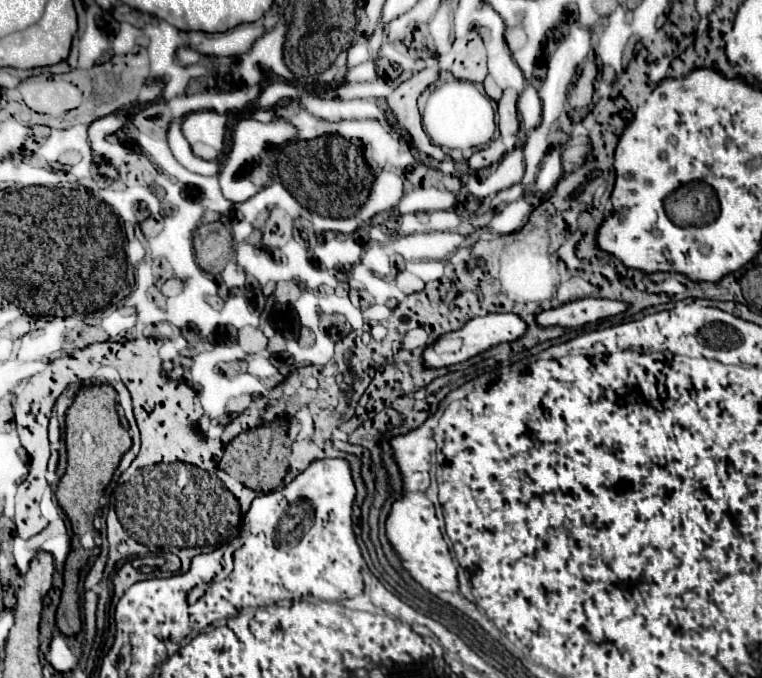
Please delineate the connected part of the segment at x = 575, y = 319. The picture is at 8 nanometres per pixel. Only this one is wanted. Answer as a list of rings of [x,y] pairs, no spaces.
[[[584,298],[560,304],[550,310],[542,310],[536,316],[536,324],[540,328],[550,326],[582,326],[588,322],[596,322],[600,318],[608,318],[614,314],[620,314],[628,308],[628,304],[622,304],[618,300],[604,300],[604,298]]]

